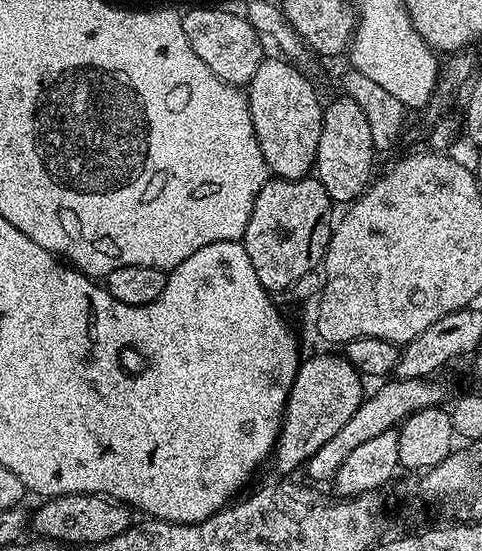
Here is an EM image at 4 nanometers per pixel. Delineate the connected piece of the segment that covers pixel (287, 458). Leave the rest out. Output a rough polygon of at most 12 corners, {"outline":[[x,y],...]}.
{"outline":[[342,354],[302,360],[273,452],[304,466],[357,413],[364,376]]}

